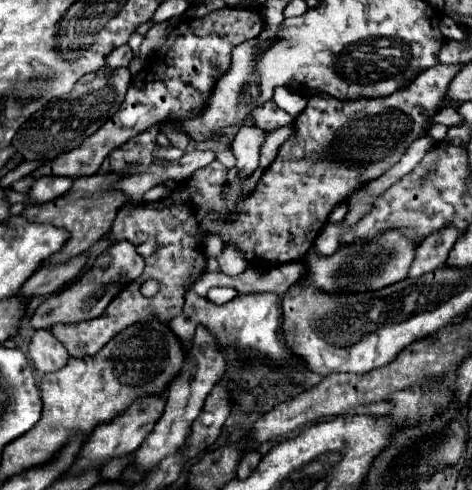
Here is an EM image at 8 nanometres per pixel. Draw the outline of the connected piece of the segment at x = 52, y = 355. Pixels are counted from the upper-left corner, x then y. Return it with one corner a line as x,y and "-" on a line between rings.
36,330
36,334
30,340
28,352
32,366
38,374
50,374
62,370
70,358
66,348
48,330

